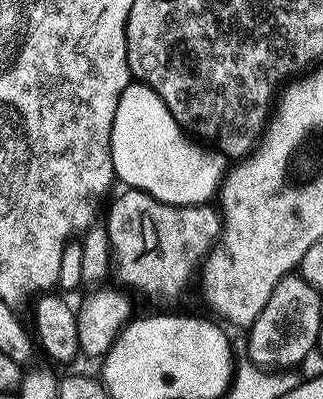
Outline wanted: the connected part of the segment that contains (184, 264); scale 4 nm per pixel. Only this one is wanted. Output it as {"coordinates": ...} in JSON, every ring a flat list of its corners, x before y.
{"coordinates":[[130,189,122,193,110,200,111,212,105,220,118,286,159,303,181,298,190,289,191,282,194,279,196,282,207,256,223,235,222,214,211,205,174,207,149,197,149,193]]}

